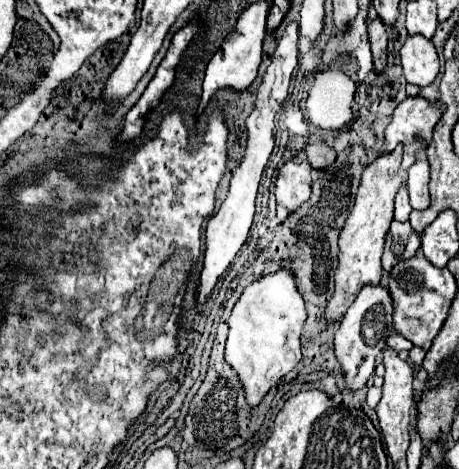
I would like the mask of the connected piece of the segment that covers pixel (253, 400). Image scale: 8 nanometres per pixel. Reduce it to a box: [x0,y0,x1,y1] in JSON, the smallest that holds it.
[226,269,304,407]

